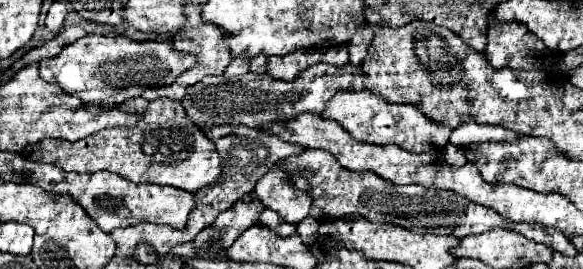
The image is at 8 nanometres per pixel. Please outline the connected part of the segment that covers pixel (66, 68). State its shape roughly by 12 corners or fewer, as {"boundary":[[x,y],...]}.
{"boundary":[[86,35],[38,63],[90,105],[120,105],[196,63],[170,43]]}

